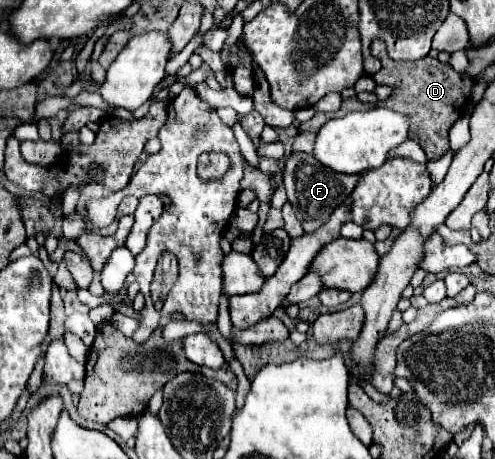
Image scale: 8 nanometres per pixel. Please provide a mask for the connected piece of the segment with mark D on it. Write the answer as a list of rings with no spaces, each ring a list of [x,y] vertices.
[[[386,58],[382,70],[372,76],[378,84],[394,86],[394,94],[380,102],[380,106],[404,112],[410,118],[408,138],[416,140],[426,152],[428,160],[438,160],[448,152],[448,130],[462,116],[474,80],[466,74],[454,72],[448,64],[442,64],[438,58],[422,58],[416,62],[396,62]]]

